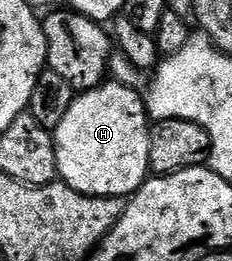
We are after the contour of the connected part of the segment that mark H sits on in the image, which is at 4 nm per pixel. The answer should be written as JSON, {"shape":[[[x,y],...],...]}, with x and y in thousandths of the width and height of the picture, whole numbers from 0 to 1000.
{"shape":[[[466,307],[397,345],[332,356],[302,398],[302,429],[233,506],[254,693],[341,743],[409,759],[530,759],[586,739],[647,678],[647,456],[625,379],[517,307]]]}

